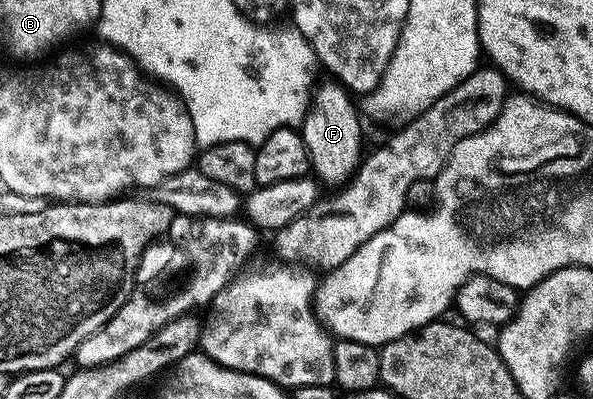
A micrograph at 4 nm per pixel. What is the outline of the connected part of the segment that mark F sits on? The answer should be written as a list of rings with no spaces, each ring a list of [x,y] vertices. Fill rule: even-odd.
[[[338,82],[322,84],[313,89],[308,97],[306,116],[302,119],[300,131],[302,141],[310,155],[313,173],[325,184],[342,186],[358,170],[363,159],[362,124],[354,109],[351,93]],[[352,100],[352,101],[350,101]]]

